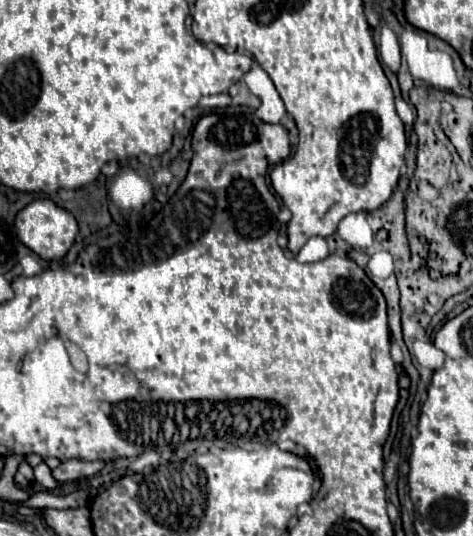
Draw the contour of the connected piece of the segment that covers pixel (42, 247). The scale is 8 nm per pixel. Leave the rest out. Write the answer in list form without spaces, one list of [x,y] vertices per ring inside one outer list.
[[[39,198],[33,200],[31,204],[27,204],[17,216],[15,216],[15,228],[19,234],[19,240],[31,248],[37,256],[41,256],[43,260],[59,260],[67,254],[67,250],[71,248],[75,234],[77,234],[77,220],[71,212],[67,212],[65,208],[57,206],[53,200],[49,198]]]

